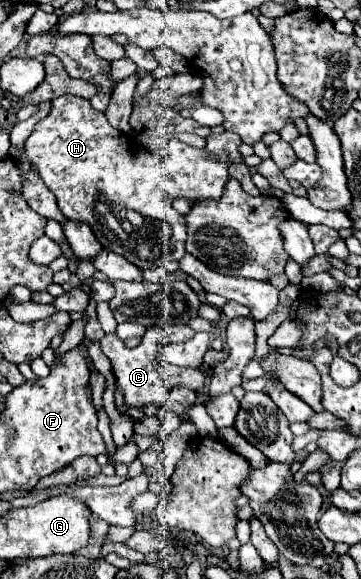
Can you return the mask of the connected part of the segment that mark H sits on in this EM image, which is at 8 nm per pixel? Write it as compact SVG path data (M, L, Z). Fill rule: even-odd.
M63 94L51 102L51 112L35 128L33 136L25 142L27 158L39 168L45 186L57 196L59 210L75 222L85 222L95 232L97 240L107 250L115 250L139 268L159 268L167 262L177 262L185 254L187 222L173 208L175 198L187 198L191 202L219 200L229 180L229 166L243 164L245 156L239 152L241 136L225 130L223 134L209 134L203 148L189 146L181 140L171 140L163 150L147 150L133 142L127 134L115 130L103 112L95 110L89 100L73 94ZM139 242L151 246L147 256L137 250Z

